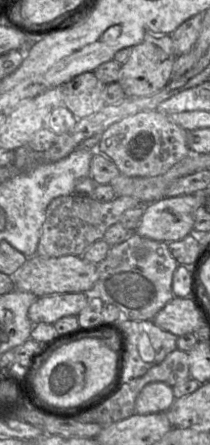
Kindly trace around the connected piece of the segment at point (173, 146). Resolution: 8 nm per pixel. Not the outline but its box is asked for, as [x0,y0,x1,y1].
[96,110,191,177]

